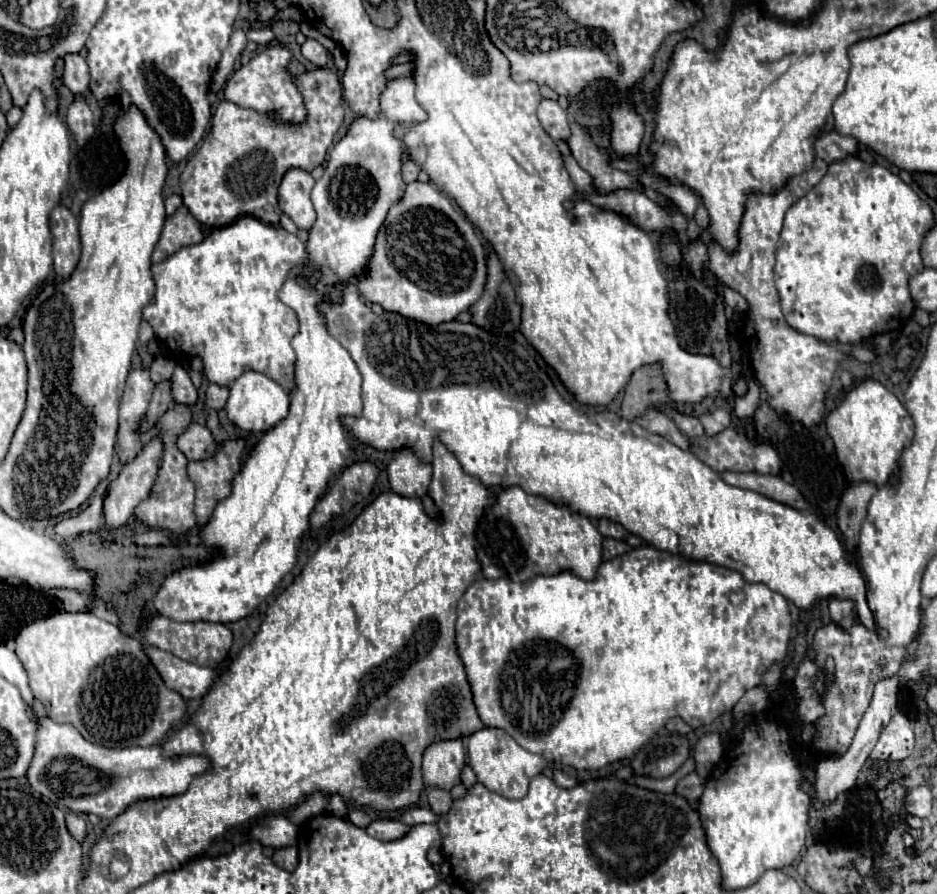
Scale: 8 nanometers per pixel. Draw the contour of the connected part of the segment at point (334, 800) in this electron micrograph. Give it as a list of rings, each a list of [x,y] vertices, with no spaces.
[[[330,796],[326,810],[332,812],[334,816],[338,816],[338,818],[344,818],[346,816],[346,804],[344,804],[344,800],[340,796]]]

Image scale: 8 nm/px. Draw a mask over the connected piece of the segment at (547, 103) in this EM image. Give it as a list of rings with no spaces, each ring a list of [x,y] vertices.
[[[542,100],[538,106],[538,120],[546,134],[554,140],[566,140],[570,136],[570,126],[566,112],[556,100]]]

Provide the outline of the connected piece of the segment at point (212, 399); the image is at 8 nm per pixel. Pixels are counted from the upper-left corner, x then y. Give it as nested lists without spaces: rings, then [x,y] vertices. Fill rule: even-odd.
[[[210,384],[206,390],[206,404],[214,410],[222,410],[226,406],[228,400],[228,388],[226,386],[218,386],[218,384]]]

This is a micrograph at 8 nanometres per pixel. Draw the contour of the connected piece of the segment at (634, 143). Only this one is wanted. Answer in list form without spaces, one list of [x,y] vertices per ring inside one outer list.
[[[626,102],[616,106],[610,114],[612,118],[612,148],[620,156],[636,154],[642,134],[644,134],[644,124],[642,118],[632,110]]]

